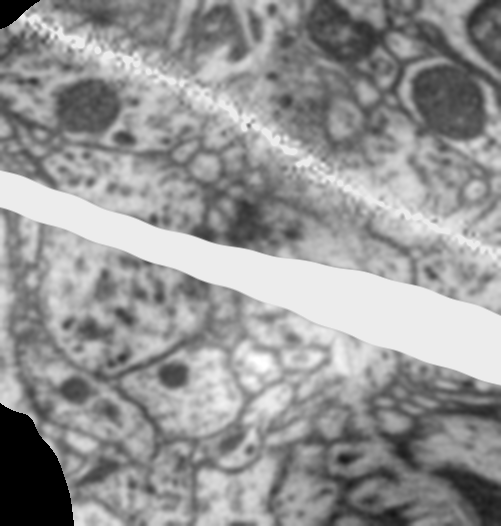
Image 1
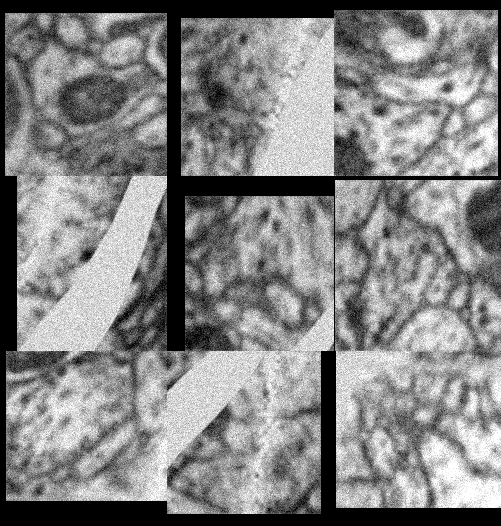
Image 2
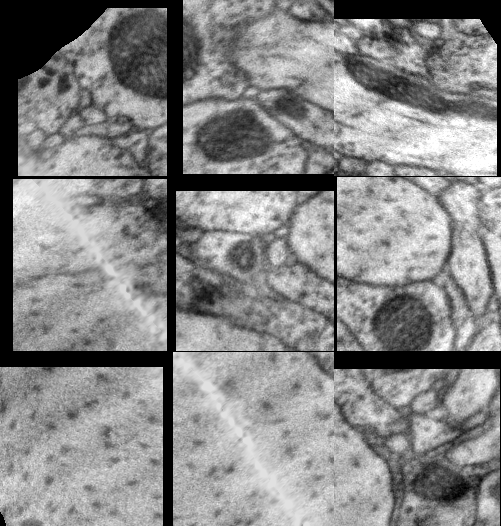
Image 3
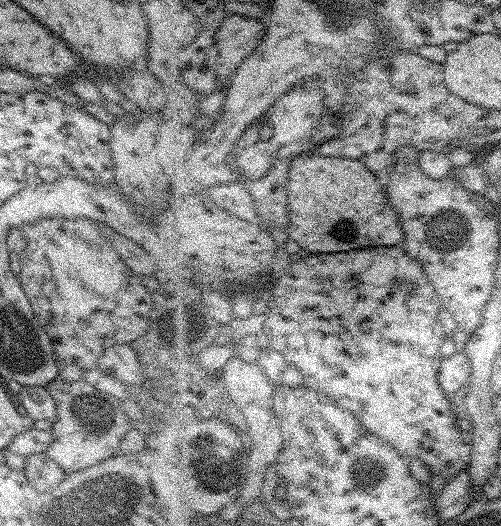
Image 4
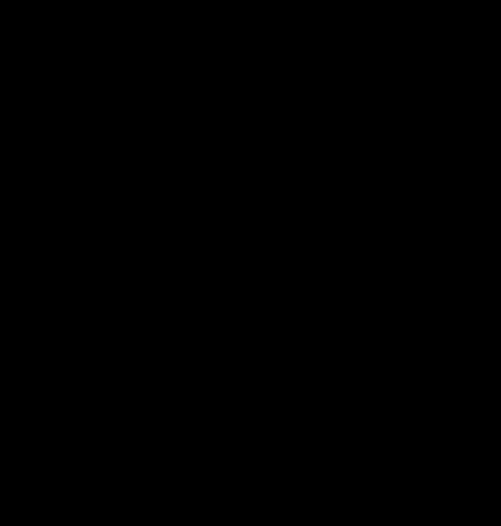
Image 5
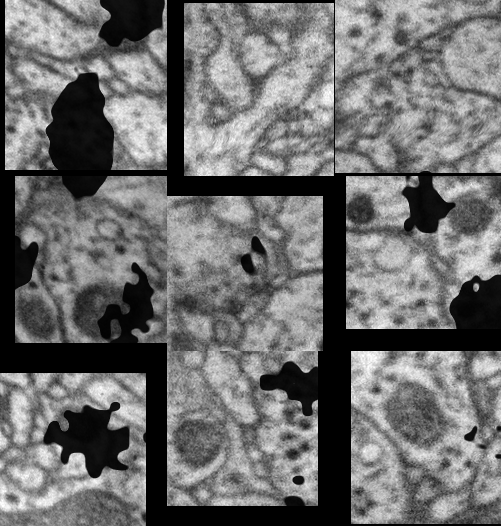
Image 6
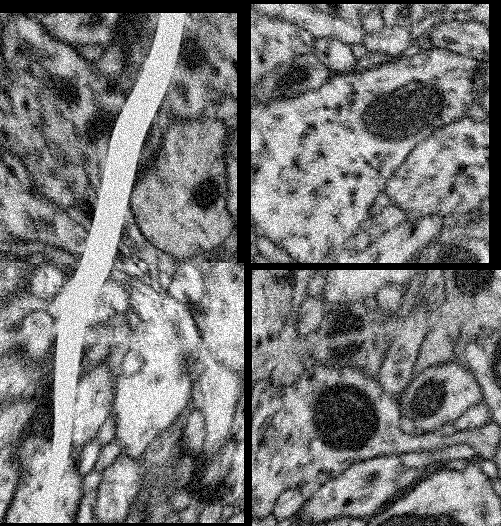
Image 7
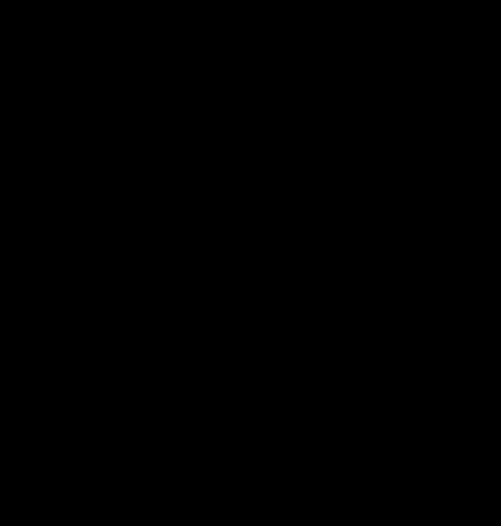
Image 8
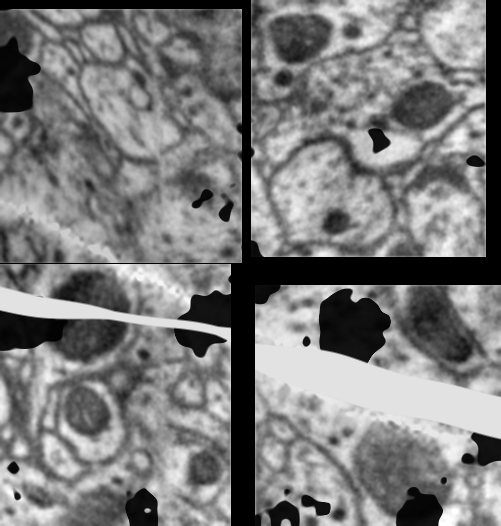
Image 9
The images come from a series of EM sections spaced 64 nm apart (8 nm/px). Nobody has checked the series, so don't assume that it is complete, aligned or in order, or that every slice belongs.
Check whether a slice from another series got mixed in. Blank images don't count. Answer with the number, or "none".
3

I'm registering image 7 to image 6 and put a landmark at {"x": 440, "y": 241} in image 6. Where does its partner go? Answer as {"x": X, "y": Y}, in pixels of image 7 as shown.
{"x": 226, "y": 93}

